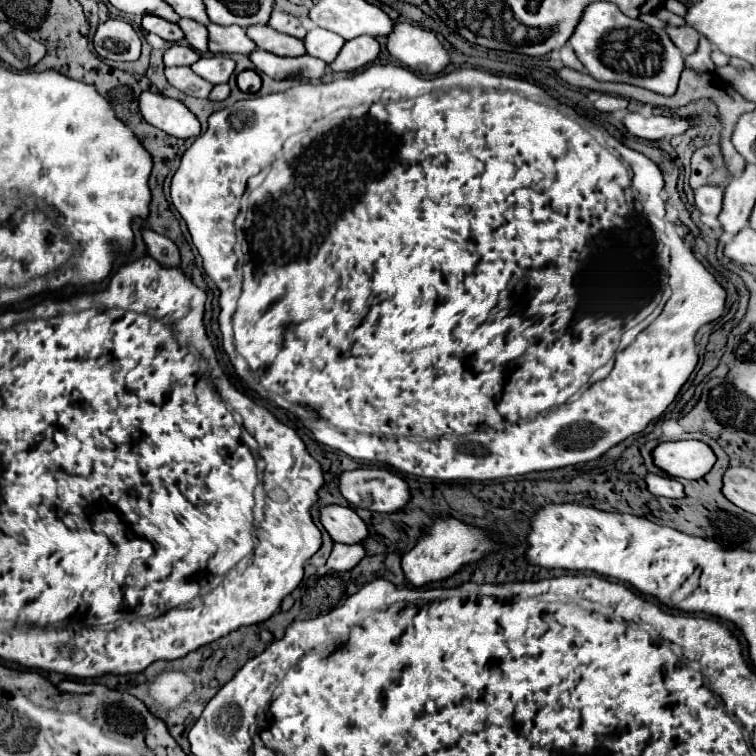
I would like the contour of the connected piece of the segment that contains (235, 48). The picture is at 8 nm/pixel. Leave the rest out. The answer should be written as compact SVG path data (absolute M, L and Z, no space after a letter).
M207 24L209 30L209 52L213 54L227 54L227 52L239 52L239 54L251 54L257 50L255 42L247 38L245 28L241 26L219 26L219 24Z

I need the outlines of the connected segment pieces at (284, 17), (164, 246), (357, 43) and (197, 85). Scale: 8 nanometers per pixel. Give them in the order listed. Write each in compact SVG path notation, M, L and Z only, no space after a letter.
M273 12L271 18L269 18L269 26L275 28L277 32L283 32L283 34L289 34L289 36L295 36L295 38L305 38L307 30L303 28L301 20L291 16L291 14L283 14L283 12Z
M143 230L143 240L149 248L149 254L163 266L169 268L181 268L181 254L179 248L175 246L175 242L171 242L169 238L151 232L151 230Z
M359 36L355 40L347 40L339 50L335 62L329 64L335 72L353 72L379 56L379 42L371 36Z
M179 66L179 68L165 68L165 76L171 86L179 88L187 96L195 98L207 98L209 92L213 90L213 84L197 76L189 66Z

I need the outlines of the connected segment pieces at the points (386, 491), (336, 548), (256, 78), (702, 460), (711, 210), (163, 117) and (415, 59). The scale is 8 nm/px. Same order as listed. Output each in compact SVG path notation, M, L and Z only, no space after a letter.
M385 468L341 472L339 492L349 504L371 512L397 512L411 500L407 482Z
M333 542L333 550L331 550L331 556L327 560L327 566L331 570L337 570L337 572L345 572L345 570L351 570L355 568L361 558L365 556L365 548L363 544L339 544L339 542Z
M245 70L237 76L237 86L247 94L255 94L261 88L261 76L255 70Z
M699 440L663 442L653 452L655 464L675 478L699 480L715 464L713 450Z
M701 186L695 190L695 206L703 214L717 216L721 212L723 204L723 188L719 186Z
M141 92L139 112L145 122L181 140L195 138L201 132L199 120L193 116L193 112L183 102L161 96L161 94Z
M407 22L395 24L395 32L387 36L387 50L419 74L439 74L449 64L449 54L437 36Z

